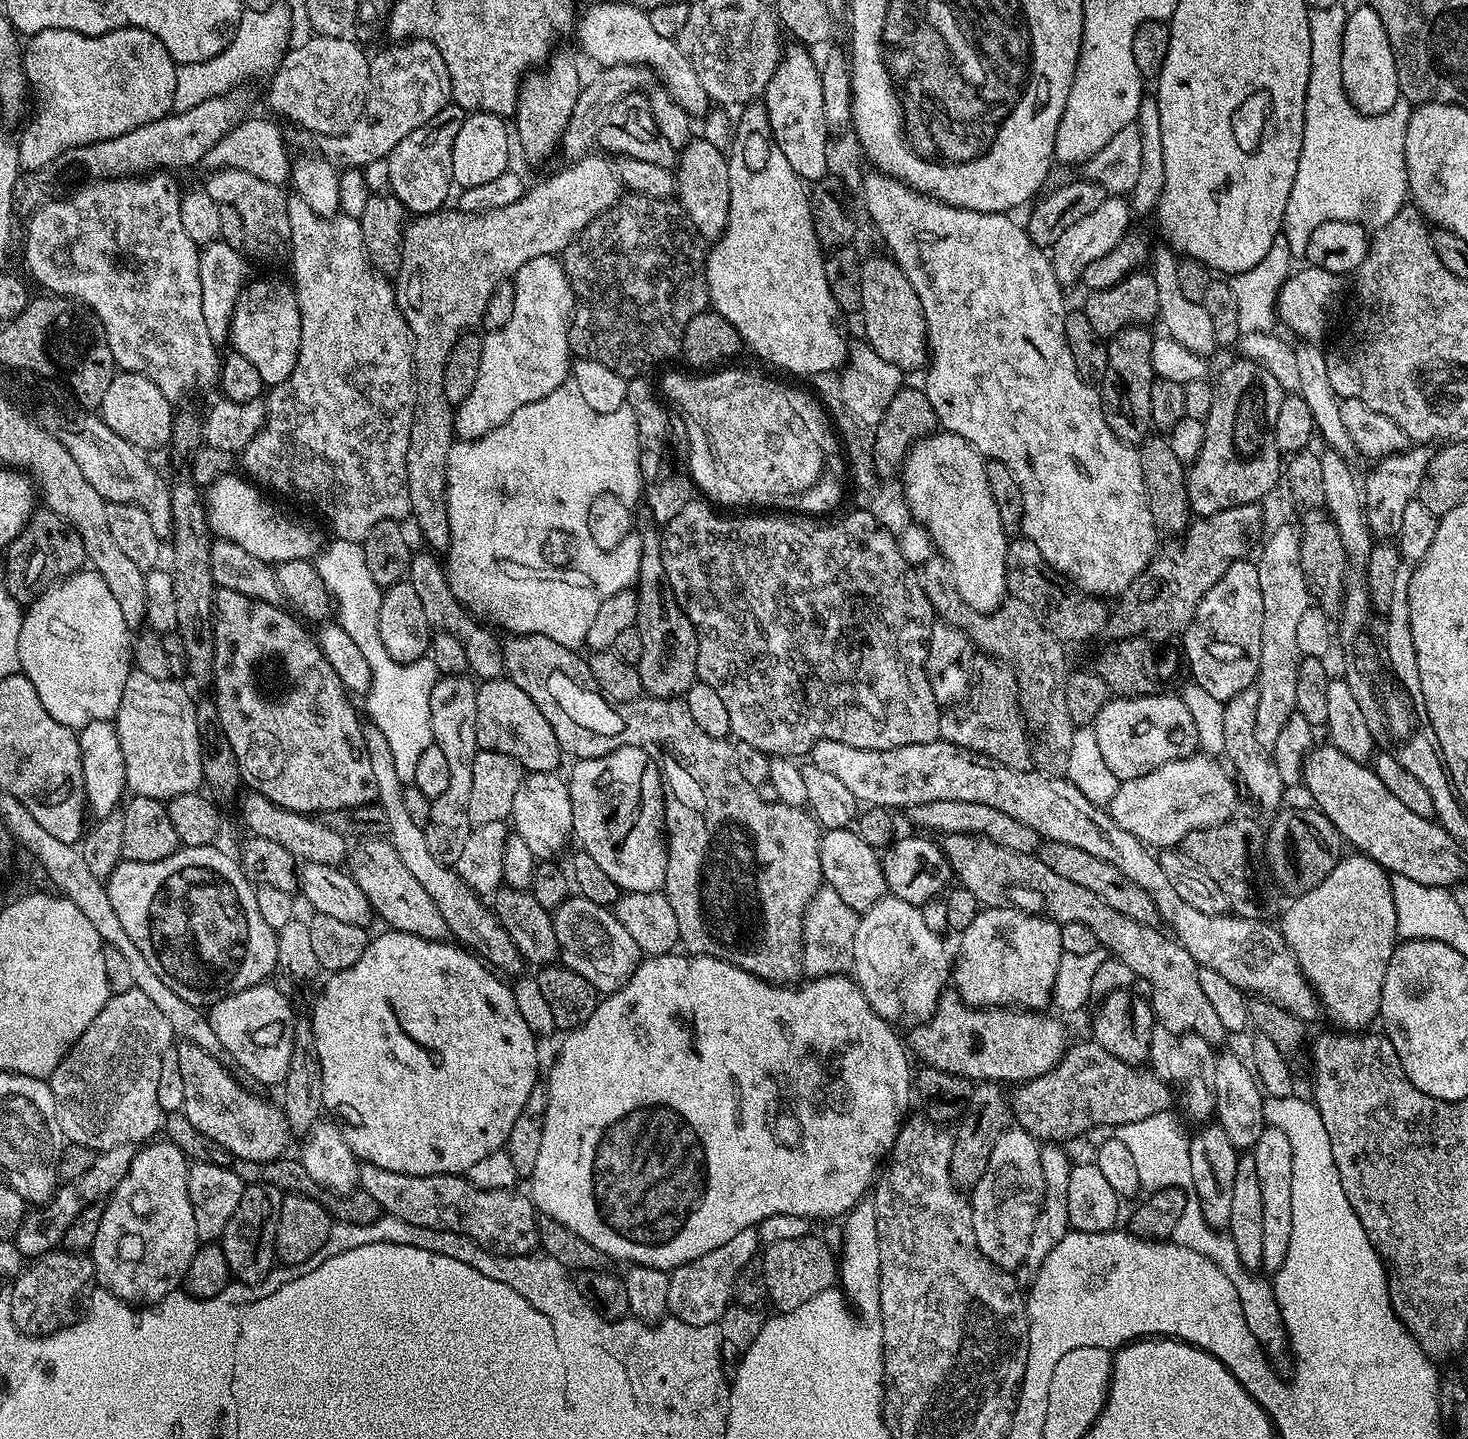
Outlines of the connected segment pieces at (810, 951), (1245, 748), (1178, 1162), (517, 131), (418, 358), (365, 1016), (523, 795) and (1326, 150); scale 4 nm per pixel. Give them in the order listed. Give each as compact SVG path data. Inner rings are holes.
M821 886L804 911L804 935L800 949L800 962L805 977L843 976L852 972L854 958L854 930L858 930L860 916L834 894L834 890Z
M1255 686L1242 690L1234 694L1224 705L1222 714L1222 738L1224 739L1225 757L1232 759L1231 767L1236 767L1235 775L1246 787L1252 791L1252 796L1256 799L1256 804L1260 808L1265 808L1268 814L1275 813L1281 807L1286 786L1282 782L1281 775L1278 774L1278 766L1272 761L1271 755L1266 751L1265 745L1258 742L1256 733L1256 723L1258 722L1258 694L1260 692Z
M1171 1111L1154 1114L1150 1118L1142 1118L1142 1122L1130 1122L1117 1128L1094 1128L1090 1133L1093 1145L1101 1144L1104 1140L1123 1142L1130 1150L1130 1155L1138 1165L1140 1183L1145 1189L1183 1188L1191 1189L1189 1137L1184 1136L1178 1121L1172 1117Z
M562 52L553 53L539 70L532 70L520 81L520 97L516 103L514 117L514 136L520 139L520 148L524 156L534 163L540 164L551 158L559 149L560 139L566 130L570 114L582 87L580 72L570 55Z
M586 155L580 161L561 167L561 172L554 173L549 180L533 188L531 185L521 200L510 202L505 208L494 208L485 213L441 210L417 215L405 223L400 269L395 274L394 287L396 309L410 326L414 349L414 407L410 446L406 450L406 478L412 507L410 516L416 519L429 549L444 550L450 542L446 466L454 443L454 406L446 398L446 386L442 386L446 358L450 358L450 350L454 350L454 342L458 342L461 334L475 329L483 321L486 302L490 302L490 294L494 294L502 281L515 277L517 270L530 258L563 253L589 222L616 205L622 195L622 185L613 161L596 155Z
M384 930L377 940L376 937L369 939L368 949L362 958L358 958L358 962L354 962L354 966L331 973L327 979L310 1018L318 1058L321 1060L321 1098L323 1107L337 1116L332 1115L342 1125L345 1142L358 1161L382 1166L382 1170L394 1170L398 1174L466 1174L474 1162L486 1158L486 1154L501 1151L507 1145L510 1130L514 1127L514 1122L518 1122L518 1114L522 1114L534 1083L534 1037L530 1026L522 1022L522 1014L518 1014L518 1002L514 1002L511 987L507 983L504 985L504 980L479 955L452 942L427 940L409 932Z
M556 772L527 773L514 794L510 817L515 833L520 836L538 860L553 859L573 835L573 806L567 781Z
M1340 2L1334 6L1313 8L1308 14L1310 18L1310 82L1306 86L1306 102L1304 103L1306 106L1304 141L1302 142L1302 154L1298 162L1298 174L1294 174L1294 190L1290 190L1290 202L1286 202L1286 214L1284 215L1284 226L1282 229L1282 235L1286 237L1289 248L1293 250L1303 249L1310 238L1310 234L1322 222L1338 222L1339 220L1360 222L1365 219L1363 216L1368 216L1369 221L1367 220L1367 223L1369 225L1373 224L1372 226L1379 226L1390 222L1390 218L1394 218L1394 214L1398 214L1398 210L1405 207L1406 201L1410 196L1408 190L1408 167L1406 166L1406 128L1412 117L1413 105L1402 98L1398 102L1394 102L1394 106L1386 114L1381 116L1364 116L1350 103L1346 90L1342 86L1342 34L1346 30L1348 14L1349 9L1347 7L1343 8L1343 3Z

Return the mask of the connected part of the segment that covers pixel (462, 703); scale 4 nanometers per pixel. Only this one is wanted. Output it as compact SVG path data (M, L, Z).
M444 674L437 679L434 690L430 690L430 718L432 719L432 739L446 754L450 770L450 786L432 801L430 818L423 825L426 846L438 862L455 866L459 855L470 838L473 824L470 822L470 778L474 774L474 758L478 751L476 742L476 719L478 718L477 681L468 674Z

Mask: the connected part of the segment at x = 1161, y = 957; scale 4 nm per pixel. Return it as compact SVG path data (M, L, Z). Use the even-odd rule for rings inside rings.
M970 834L943 837L942 847L951 875L960 879L957 880L959 887L970 890L981 905L988 906L994 902L998 908L1026 906L1024 904L1036 892L1045 908L1043 911L1051 919L1060 924L1078 922L1090 929L1101 949L1126 962L1137 977L1150 982L1152 1014L1159 1027L1171 1032L1193 1032L1213 1046L1219 1046L1226 1039L1222 1021L1218 1019L1218 1014L1214 1014L1198 982L1200 965L1190 958L1190 950L1183 948L1169 933L1164 934L1160 931L1163 929L1155 925L1136 922L1119 913L1090 890L1059 876L1035 853L1009 850Z

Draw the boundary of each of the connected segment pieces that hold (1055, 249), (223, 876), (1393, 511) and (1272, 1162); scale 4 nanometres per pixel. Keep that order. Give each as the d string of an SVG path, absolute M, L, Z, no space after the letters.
M1109 195L1102 202L1102 206L1086 214L1086 218L1080 219L1062 233L1062 238L1058 238L1058 242L1054 242L1050 249L1052 269L1061 286L1079 285L1086 266L1090 266L1090 262L1095 262L1105 254L1110 254L1110 250L1114 250L1114 246L1118 246L1129 235L1128 227L1132 224L1131 211L1133 212L1133 209L1125 197Z
M198 846L197 848L181 847L173 856L162 858L158 862L134 862L133 860L121 859L120 864L108 875L106 887L108 889L109 900L114 911L122 922L123 929L129 934L130 939L148 962L151 969L158 974L162 982L166 984L178 996L186 1002L197 1006L211 1006L224 996L238 994L255 984L265 983L269 979L268 975L277 971L278 960L278 940L277 929L266 926L266 921L262 918L258 910L258 898L256 888L252 881L246 879L241 870L235 855L227 856L222 849L217 846Z
M1409 446L1403 452L1393 456L1385 456L1375 465L1376 468L1368 477L1362 480L1363 508L1367 515L1367 523L1373 537L1392 538L1397 535L1402 526L1402 510L1417 499L1424 475L1430 459L1429 449L1424 446Z
M1266 1126L1258 1137L1258 1142L1250 1149L1258 1178L1262 1178L1262 1268L1265 1273L1274 1274L1286 1262L1286 1250L1290 1250L1290 1234L1294 1230L1294 1202L1290 1202L1292 1193L1292 1175L1294 1174L1294 1150L1290 1150L1290 1138L1281 1128Z

